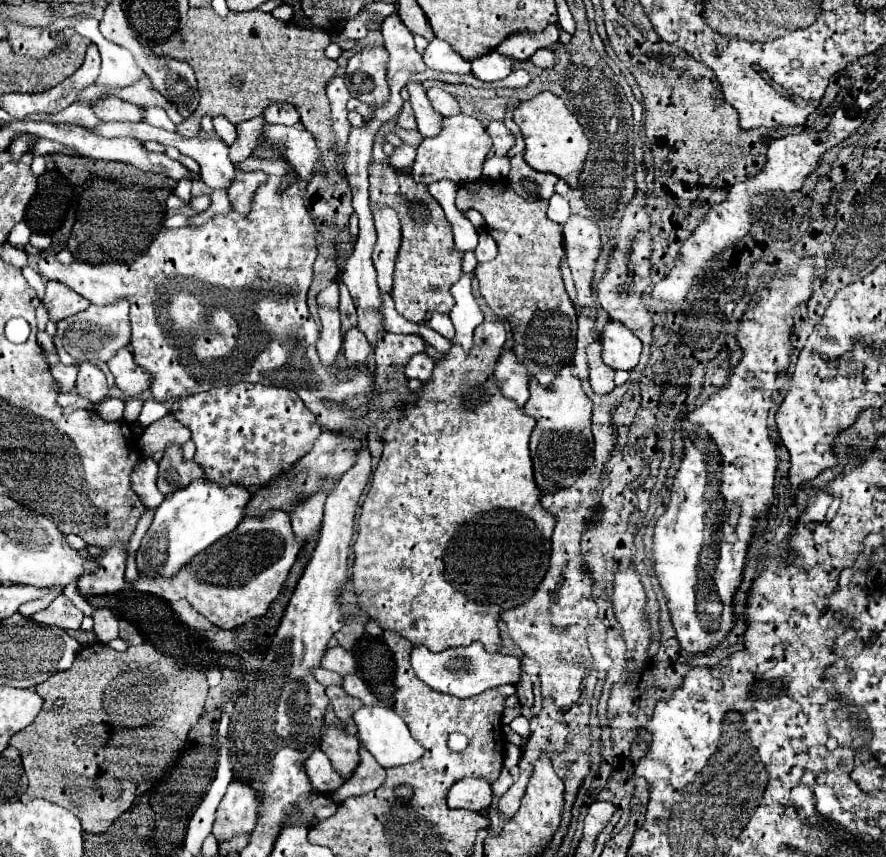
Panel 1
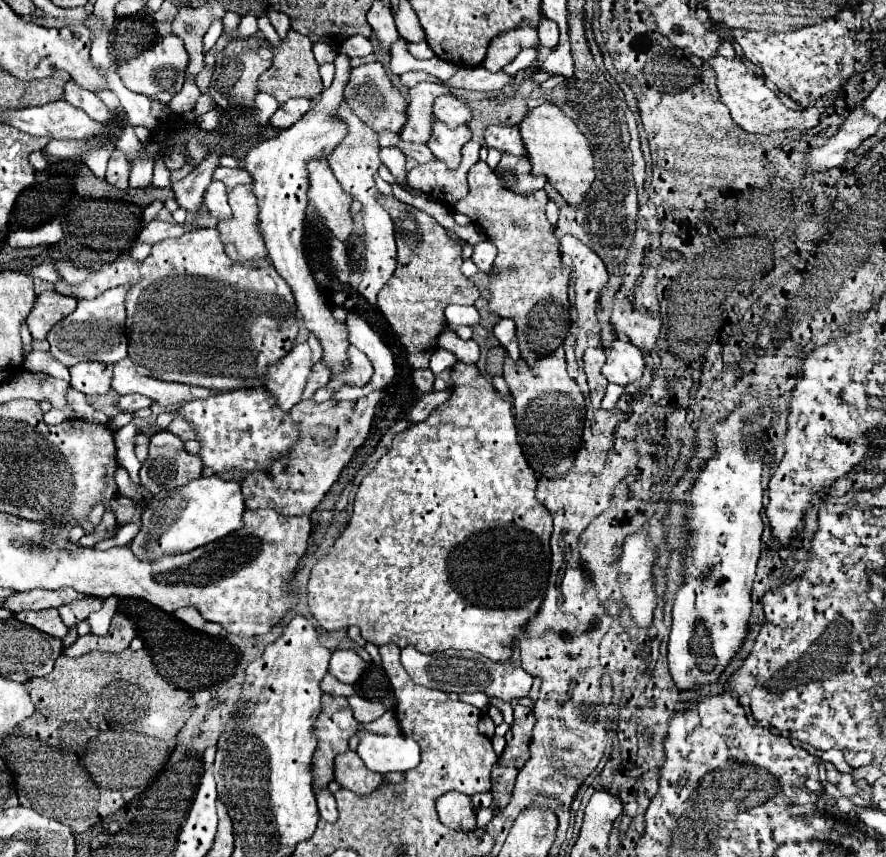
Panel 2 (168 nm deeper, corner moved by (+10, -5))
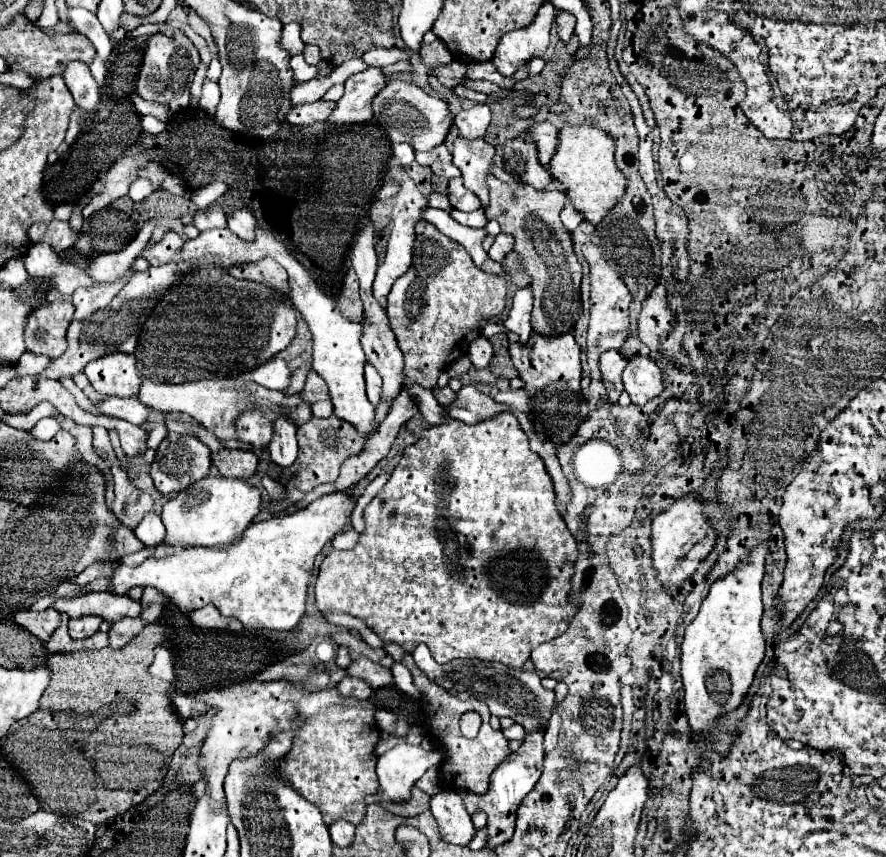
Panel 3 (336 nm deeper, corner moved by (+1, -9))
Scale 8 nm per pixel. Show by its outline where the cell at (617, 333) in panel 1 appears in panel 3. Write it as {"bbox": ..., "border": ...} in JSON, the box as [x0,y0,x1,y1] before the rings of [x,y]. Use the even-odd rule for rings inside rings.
{"bbox":[623,355,665,405],"border":[[[633,355],[629,359],[629,365],[623,371],[623,383],[635,405],[645,405],[647,401],[659,397],[665,389],[663,371],[643,355]]]}

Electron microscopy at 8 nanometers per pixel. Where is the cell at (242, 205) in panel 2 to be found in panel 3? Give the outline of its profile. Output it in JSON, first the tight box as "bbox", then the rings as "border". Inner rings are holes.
{"bbox":[229,259,289,297],"border":[[[261,259],[257,263],[249,263],[249,265],[235,265],[235,267],[231,267],[229,275],[233,275],[235,279],[247,279],[247,281],[263,283],[263,285],[283,293],[283,297],[289,295],[287,271],[273,259]]]}

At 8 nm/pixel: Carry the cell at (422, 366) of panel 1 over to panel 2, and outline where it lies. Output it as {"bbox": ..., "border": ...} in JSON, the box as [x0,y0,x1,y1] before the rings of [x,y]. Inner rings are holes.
{"bbox":[412,369,434,393],"border":[[[416,369],[412,373],[412,381],[418,387],[420,393],[430,393],[432,391],[432,383],[434,383],[434,373],[430,369]]]}

